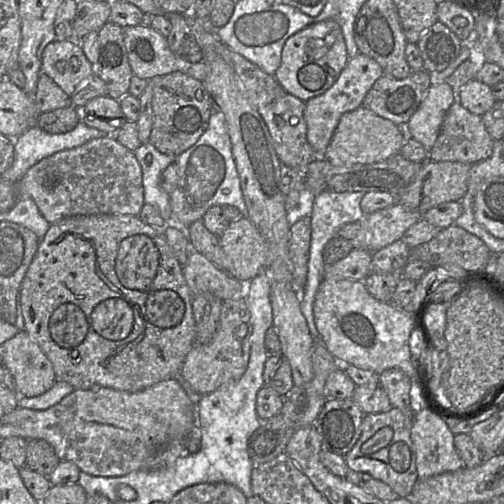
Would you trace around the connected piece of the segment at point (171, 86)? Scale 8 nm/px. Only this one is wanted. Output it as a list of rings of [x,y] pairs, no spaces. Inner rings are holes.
[[[182,72],[153,77],[152,131],[150,142],[161,153],[179,156],[192,147],[208,128],[214,112],[211,96],[203,82]]]

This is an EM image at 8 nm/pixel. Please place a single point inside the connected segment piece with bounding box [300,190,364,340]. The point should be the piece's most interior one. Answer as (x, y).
(331, 210)

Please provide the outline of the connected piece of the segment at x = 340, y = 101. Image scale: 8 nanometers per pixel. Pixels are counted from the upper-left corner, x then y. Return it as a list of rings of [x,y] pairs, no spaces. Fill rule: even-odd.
[[[358,54],[349,58],[338,79],[325,93],[305,102],[303,117],[307,126],[307,141],[317,156],[323,156],[341,116],[361,107],[368,91],[383,75],[381,66],[374,59]]]

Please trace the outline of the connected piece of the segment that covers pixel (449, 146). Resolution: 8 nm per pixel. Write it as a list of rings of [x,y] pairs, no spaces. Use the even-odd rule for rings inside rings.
[[[459,102],[448,109],[439,135],[429,152],[428,160],[434,162],[461,162],[474,164],[489,158],[493,153],[494,139],[487,132],[481,116],[472,114]]]

